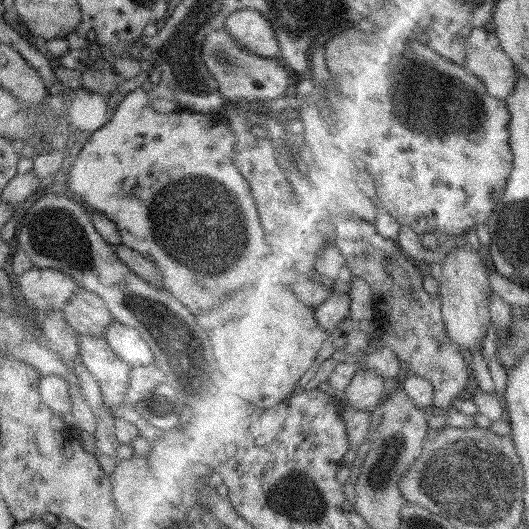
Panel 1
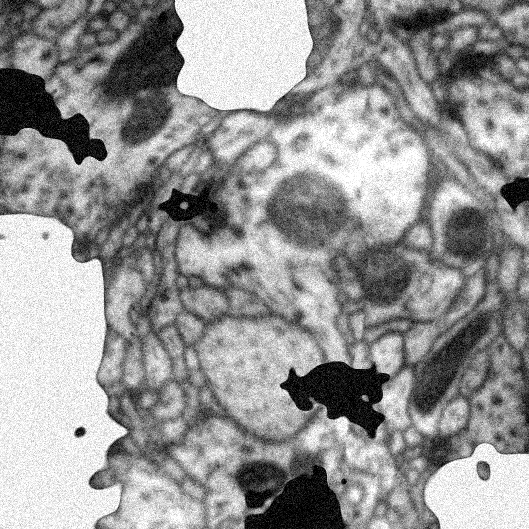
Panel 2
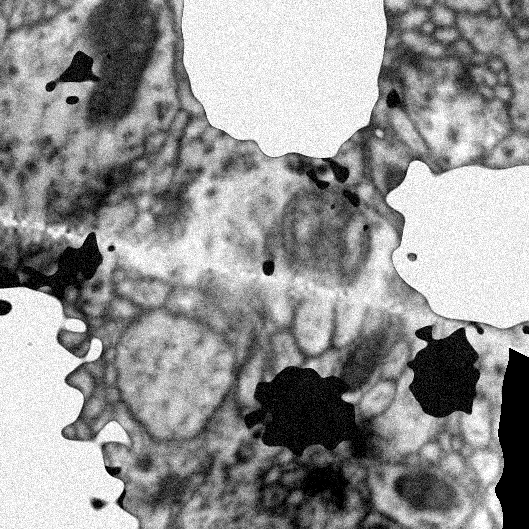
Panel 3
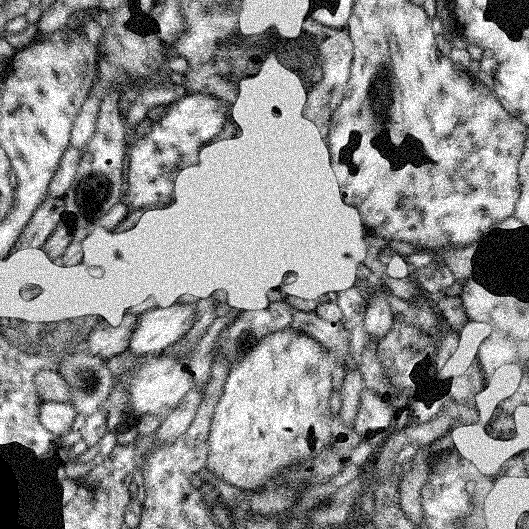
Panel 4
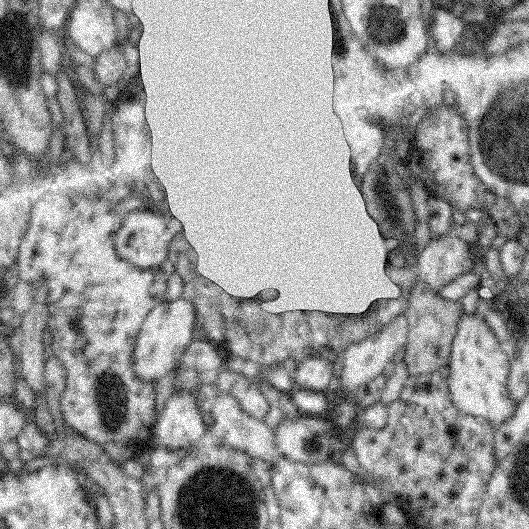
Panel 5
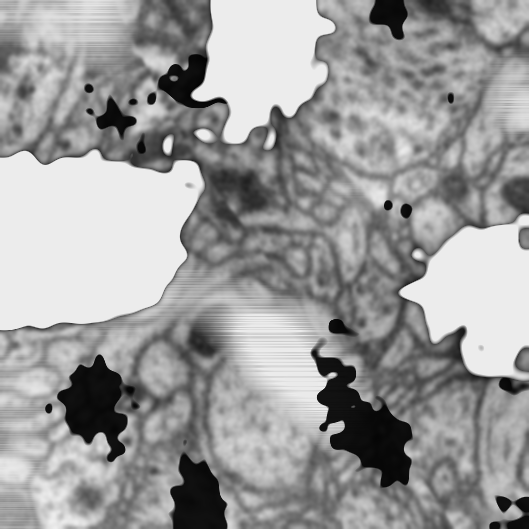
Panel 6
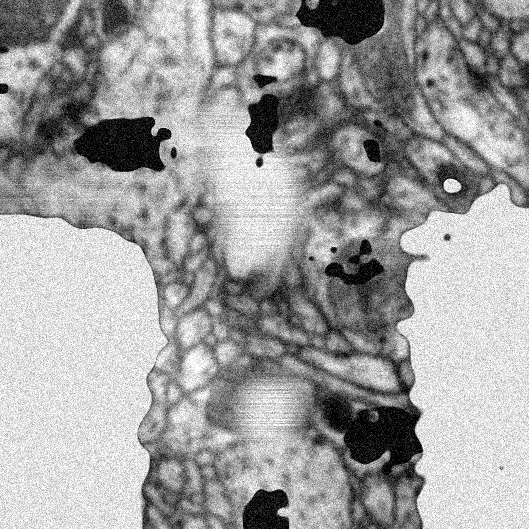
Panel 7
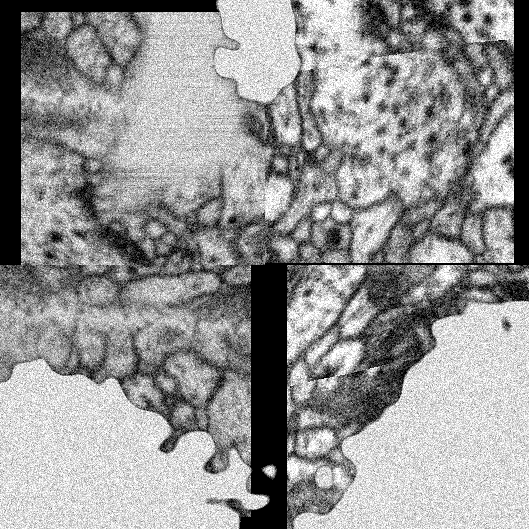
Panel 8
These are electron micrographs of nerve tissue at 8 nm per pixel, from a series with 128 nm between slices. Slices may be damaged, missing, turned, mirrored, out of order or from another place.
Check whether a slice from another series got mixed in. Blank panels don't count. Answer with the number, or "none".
5

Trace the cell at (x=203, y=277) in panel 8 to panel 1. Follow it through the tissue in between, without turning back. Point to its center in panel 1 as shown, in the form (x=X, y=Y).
(x=129, y=346)

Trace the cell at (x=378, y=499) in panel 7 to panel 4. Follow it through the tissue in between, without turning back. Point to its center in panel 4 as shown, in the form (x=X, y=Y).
(x=177, y=424)

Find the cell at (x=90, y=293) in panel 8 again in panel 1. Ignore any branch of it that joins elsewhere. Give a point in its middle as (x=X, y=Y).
(x=88, y=314)

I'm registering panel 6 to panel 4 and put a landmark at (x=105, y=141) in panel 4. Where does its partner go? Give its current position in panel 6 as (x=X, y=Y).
(x=76, y=133)

